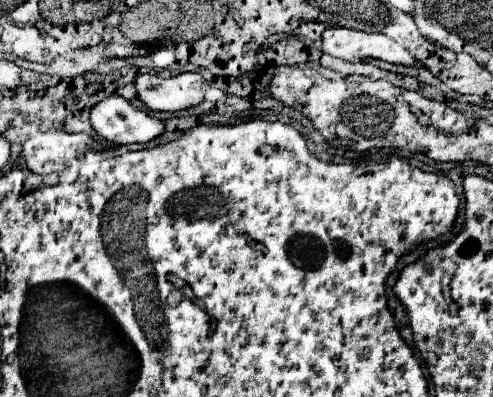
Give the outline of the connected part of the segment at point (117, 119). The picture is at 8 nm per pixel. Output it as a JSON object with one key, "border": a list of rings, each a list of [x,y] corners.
{"border":[[[112,94],[90,108],[90,124],[96,130],[96,134],[100,134],[104,140],[112,144],[132,144],[132,142],[146,144],[154,140],[158,134],[162,134],[164,130],[164,124],[158,118],[152,118],[144,110],[134,108],[128,100],[120,98],[118,94]]]}

